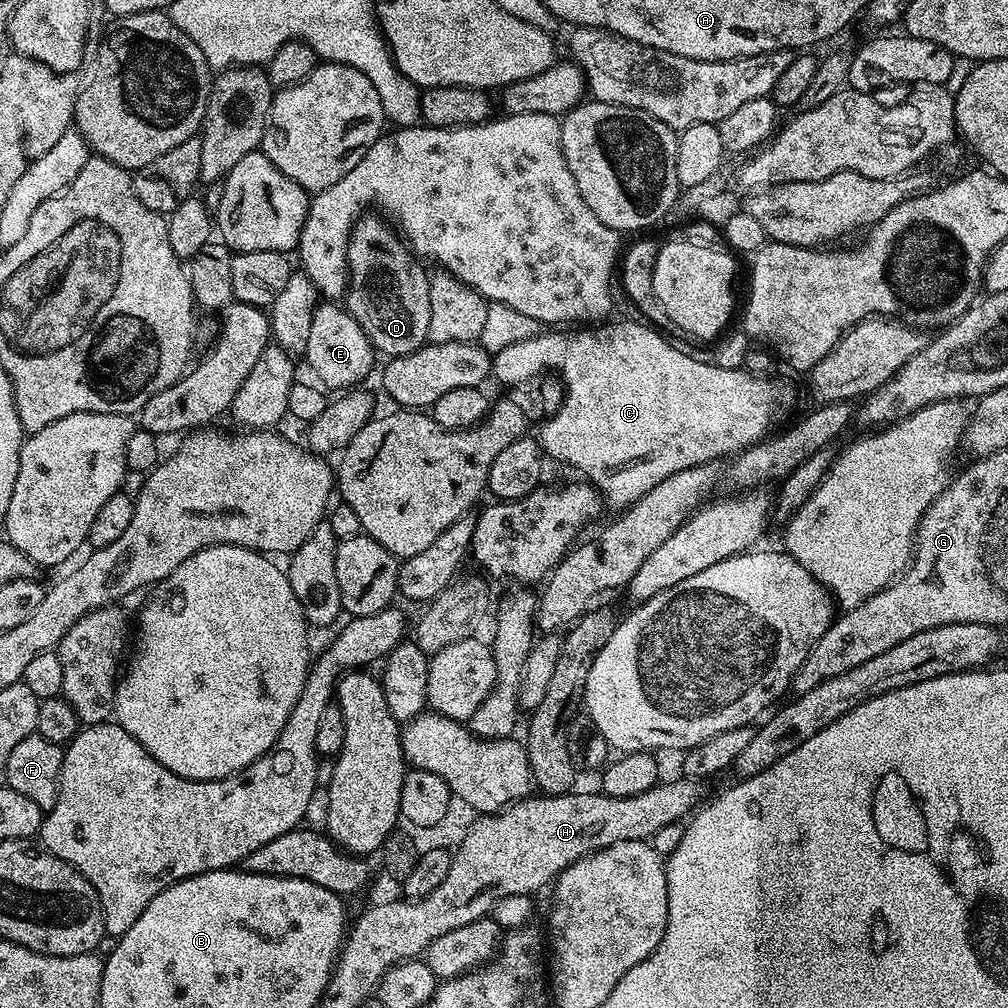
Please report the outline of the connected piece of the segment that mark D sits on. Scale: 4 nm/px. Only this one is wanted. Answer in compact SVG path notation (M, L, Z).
M379 215L361 216L348 235L346 307L381 357L405 356L428 340L430 276L419 263L399 231Z

